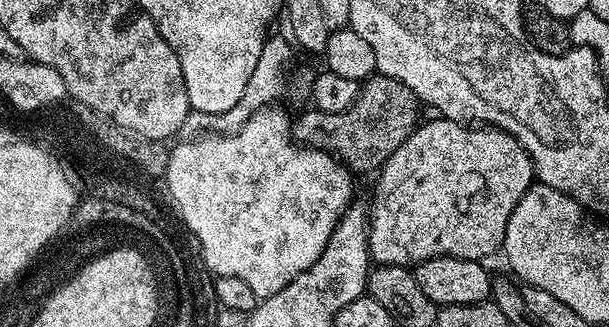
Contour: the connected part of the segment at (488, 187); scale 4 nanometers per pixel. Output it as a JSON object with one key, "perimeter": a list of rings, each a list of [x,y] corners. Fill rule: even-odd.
{"perimeter":[[[435,117],[429,123],[421,122],[406,141],[396,143],[393,146],[390,157],[381,167],[375,176],[376,188],[372,191],[372,203],[370,202],[370,218],[368,221],[368,253],[373,264],[389,267],[398,265],[399,267],[415,268],[417,263],[425,263],[428,259],[433,259],[439,255],[453,255],[459,259],[483,260],[483,255],[492,255],[501,250],[506,233],[506,225],[510,221],[510,213],[514,213],[514,205],[522,201],[522,197],[534,182],[534,172],[532,162],[527,153],[510,137],[510,133],[500,131],[496,127],[487,125],[472,126],[463,123],[456,123],[453,119]]]}

